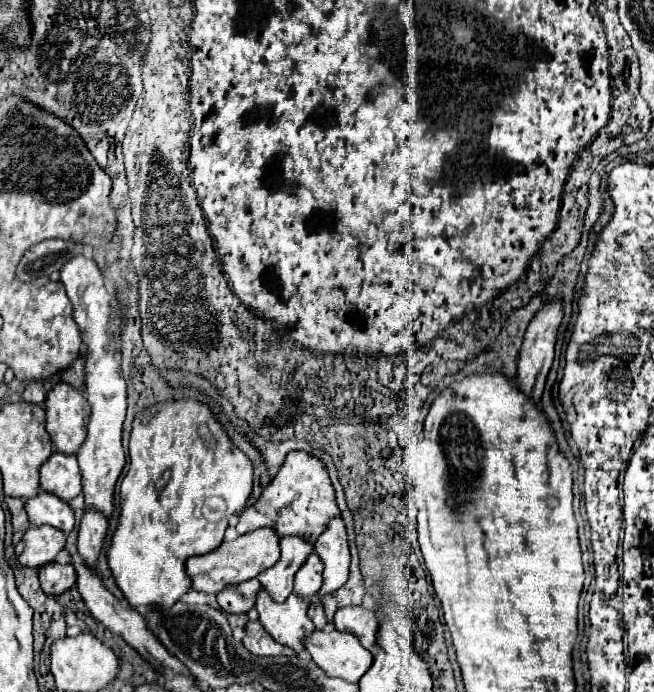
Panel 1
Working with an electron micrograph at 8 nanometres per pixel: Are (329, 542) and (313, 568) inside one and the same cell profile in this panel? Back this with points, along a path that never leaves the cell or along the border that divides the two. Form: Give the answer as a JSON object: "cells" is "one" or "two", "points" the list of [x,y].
{"cells":"two","points":[[314,551],[324,564],[322,575],[323,587],[319,593]]}

